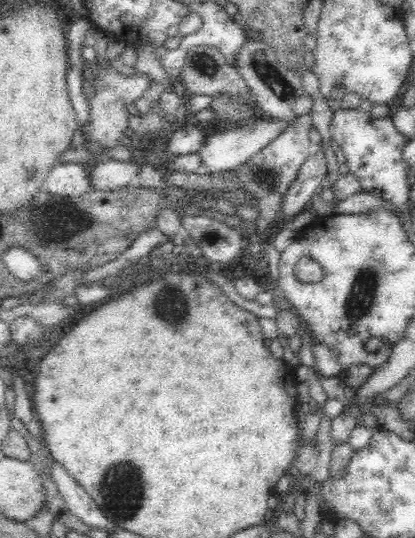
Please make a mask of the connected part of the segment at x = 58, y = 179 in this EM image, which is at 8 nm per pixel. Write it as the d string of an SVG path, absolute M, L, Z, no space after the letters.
M59 162L50 169L43 188L59 197L81 197L93 190L89 167L82 163Z

